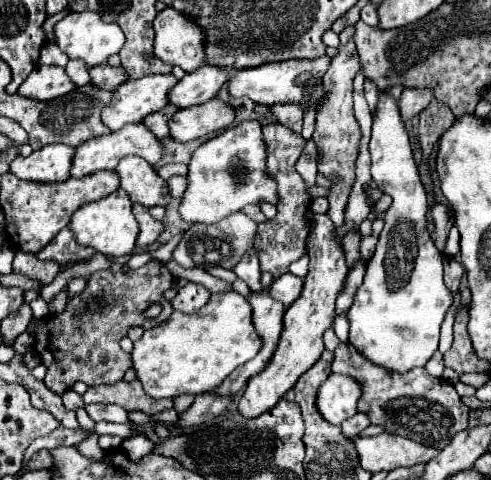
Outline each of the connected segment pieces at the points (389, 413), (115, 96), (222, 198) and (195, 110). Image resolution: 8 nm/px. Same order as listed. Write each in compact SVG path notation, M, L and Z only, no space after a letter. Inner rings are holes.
M340 344L334 350L334 362L330 368L334 374L344 374L360 382L362 396L358 400L358 412L364 412L372 424L384 426L390 434L412 438L424 446L444 448L454 434L468 428L470 408L462 404L454 386L442 378L432 378L424 368L414 368L406 374L394 374L374 366L352 344Z
M154 74L140 80L126 80L112 92L112 102L104 106L100 120L110 130L120 130L124 124L142 122L144 116L162 110L168 104L168 90L178 80L172 74Z
M242 120L216 138L200 144L188 164L188 186L180 202L180 216L186 222L214 224L246 204L268 200L276 204L276 182L266 172L266 146L258 120Z
M214 98L198 106L178 110L170 122L170 136L176 142L190 142L228 128L232 120L234 108Z

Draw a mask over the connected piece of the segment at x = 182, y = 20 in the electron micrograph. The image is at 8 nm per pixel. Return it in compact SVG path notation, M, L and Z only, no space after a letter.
M164 8L154 20L154 54L166 64L192 72L204 64L204 30L176 8Z

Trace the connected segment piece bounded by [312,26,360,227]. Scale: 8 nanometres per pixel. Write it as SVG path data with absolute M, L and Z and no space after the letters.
M348 26L340 32L338 54L330 60L330 68L322 78L326 98L320 110L316 110L316 130L312 136L320 152L318 172L322 172L324 176L338 176L338 180L329 189L327 197L329 201L327 214L335 227L340 227L344 223L344 211L356 178L355 162L358 156L358 142L360 142L360 126L352 110L352 80L358 70L360 70L360 60L354 44L354 26Z

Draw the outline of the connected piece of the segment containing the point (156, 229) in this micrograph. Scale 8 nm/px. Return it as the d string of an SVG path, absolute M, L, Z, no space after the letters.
M134 204L134 216L138 220L138 226L140 226L140 232L138 232L138 238L136 238L136 244L138 246L150 246L162 232L162 222L154 220L150 214L148 214L148 208L140 206L140 204Z

